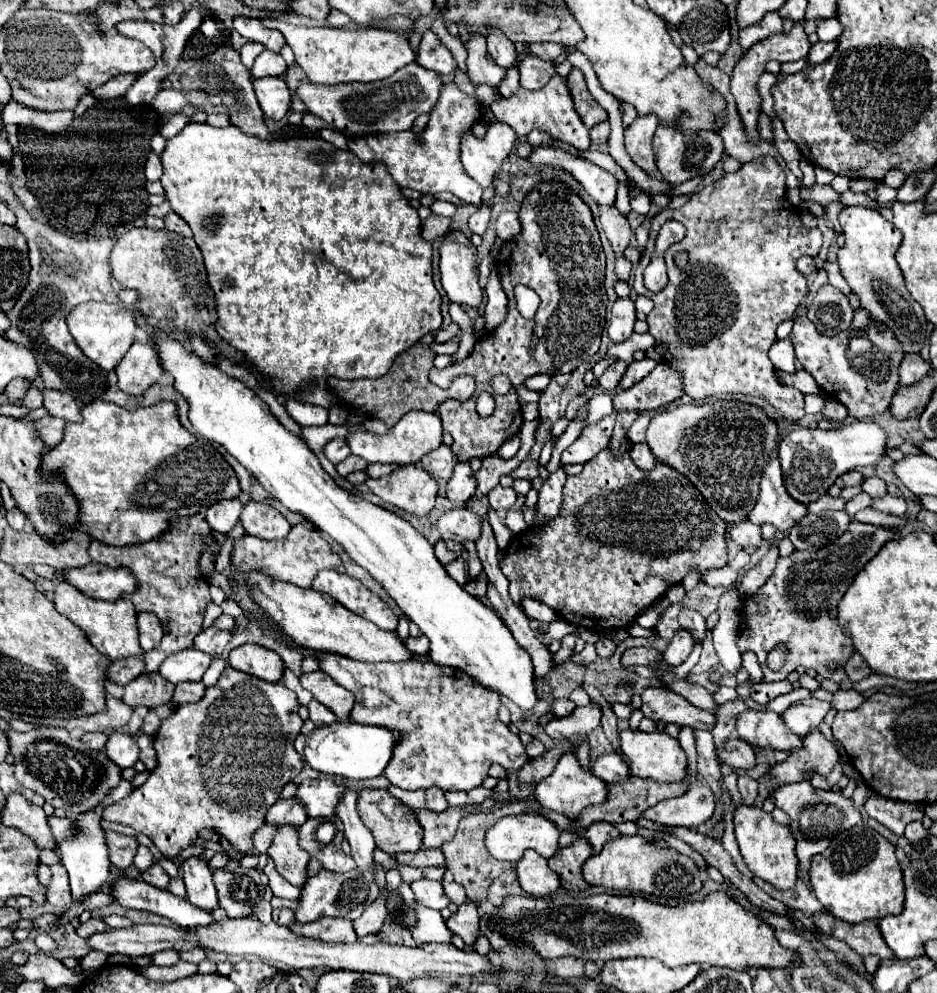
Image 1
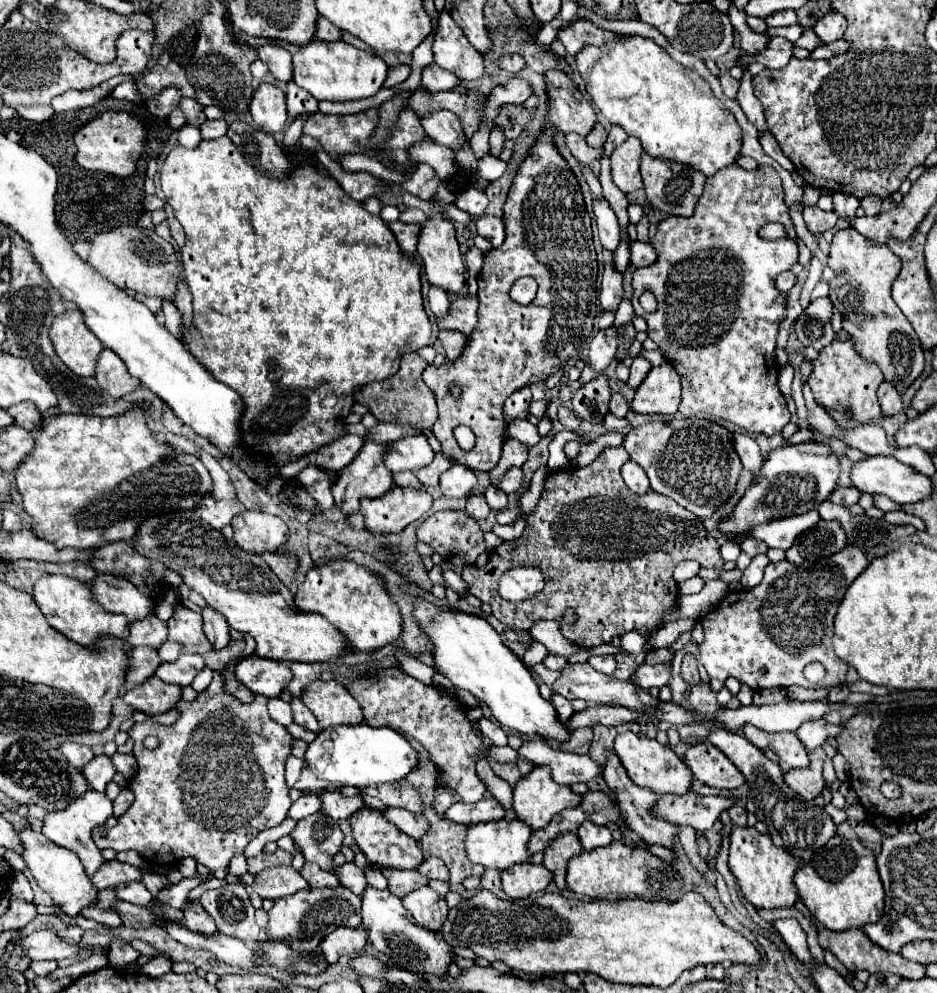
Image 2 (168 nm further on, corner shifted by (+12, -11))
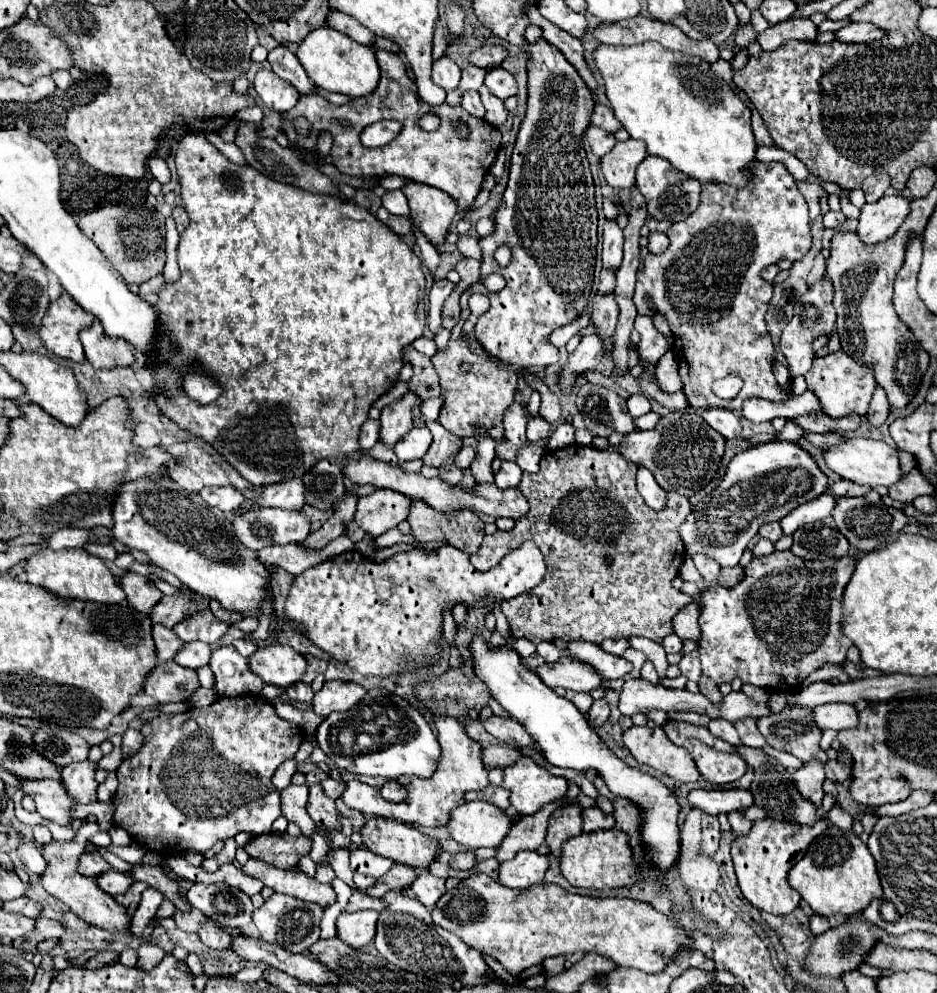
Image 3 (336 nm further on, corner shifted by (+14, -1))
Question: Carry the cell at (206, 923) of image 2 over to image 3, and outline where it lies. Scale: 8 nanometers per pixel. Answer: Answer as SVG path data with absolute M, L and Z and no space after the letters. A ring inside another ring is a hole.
M206 920L200 924L200 930L198 930L198 936L200 940L210 946L210 948L216 948L216 950L228 950L230 948L230 942L232 942L232 936L228 932L224 932L216 922L212 920Z

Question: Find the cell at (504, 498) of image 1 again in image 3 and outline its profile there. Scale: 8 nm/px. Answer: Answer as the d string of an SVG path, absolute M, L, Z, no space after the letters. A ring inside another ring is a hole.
M502 462L502 468L500 468L498 474L494 476L494 484L496 484L500 490L506 490L506 488L518 486L520 478L522 478L522 470L518 468L516 462Z

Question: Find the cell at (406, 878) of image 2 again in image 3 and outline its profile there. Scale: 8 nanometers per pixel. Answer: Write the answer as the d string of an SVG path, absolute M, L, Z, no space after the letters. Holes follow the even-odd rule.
M394 864L382 878L376 880L376 884L366 890L370 896L374 898L382 898L384 892L388 890L402 890L402 888L408 888L410 882L414 882L416 878L416 868L410 868L410 866L404 866L404 864Z

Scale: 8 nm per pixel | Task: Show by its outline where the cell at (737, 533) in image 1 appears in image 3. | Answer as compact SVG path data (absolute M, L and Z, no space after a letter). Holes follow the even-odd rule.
M778 522L762 524L760 530L758 530L758 536L760 536L760 538L768 538L770 542L776 542L776 540L782 536L782 532L778 530Z

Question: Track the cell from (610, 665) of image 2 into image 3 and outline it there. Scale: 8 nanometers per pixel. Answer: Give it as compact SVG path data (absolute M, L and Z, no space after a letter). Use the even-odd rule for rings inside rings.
M606 640L606 642L600 644L600 648L602 648L604 652L608 652L608 654L622 656L624 650L628 648L628 642L624 642L624 640Z

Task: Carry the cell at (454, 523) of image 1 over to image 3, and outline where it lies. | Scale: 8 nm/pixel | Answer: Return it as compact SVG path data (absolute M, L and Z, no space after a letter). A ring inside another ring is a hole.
M414 500L410 514L408 514L408 522L412 526L412 536L422 542L422 544L450 544L466 554L474 554L478 552L482 538L484 538L484 522L482 518L472 512L472 510L452 510L452 512L440 512L436 508L432 508L426 502Z

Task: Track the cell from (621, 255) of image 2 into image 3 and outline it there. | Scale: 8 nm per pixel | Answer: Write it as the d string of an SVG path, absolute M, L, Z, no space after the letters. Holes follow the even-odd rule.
M602 269L600 273L600 283L598 287L598 293L607 294L613 292L616 284L616 273L615 271Z

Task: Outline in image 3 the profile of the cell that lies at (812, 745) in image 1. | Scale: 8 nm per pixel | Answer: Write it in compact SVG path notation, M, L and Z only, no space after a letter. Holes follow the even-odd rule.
M812 758L810 762L806 762L802 768L792 772L792 780L796 784L796 788L800 790L800 794L814 802L816 806L820 806L822 802L822 782L824 782L824 766L820 764L818 758Z

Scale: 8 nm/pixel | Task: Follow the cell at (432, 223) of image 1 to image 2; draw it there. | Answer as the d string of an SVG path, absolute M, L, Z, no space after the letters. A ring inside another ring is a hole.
M400 220L388 224L388 228L394 232L402 252L406 254L414 254L416 252L416 242L418 242L418 232L420 232L420 224L404 224Z

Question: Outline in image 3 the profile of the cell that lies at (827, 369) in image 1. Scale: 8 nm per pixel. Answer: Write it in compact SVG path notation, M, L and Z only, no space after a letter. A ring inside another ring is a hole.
M844 350L832 352L822 360L814 360L812 368L806 372L804 378L806 378L808 390L812 390L818 396L822 410L832 418L844 418L848 414L864 416L868 412L870 398L876 388L874 370L866 364L860 364L856 358L852 358Z

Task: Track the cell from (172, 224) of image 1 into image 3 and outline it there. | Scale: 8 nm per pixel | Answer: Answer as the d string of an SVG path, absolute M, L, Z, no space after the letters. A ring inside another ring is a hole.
M174 206L174 210L172 210L172 218L174 218L174 222L176 222L178 232L184 232L186 226L188 226L188 214L186 214L186 210L184 210L182 206Z

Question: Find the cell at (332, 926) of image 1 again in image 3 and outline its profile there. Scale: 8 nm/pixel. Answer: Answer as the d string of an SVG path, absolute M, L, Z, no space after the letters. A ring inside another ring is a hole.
M364 910L364 912L344 912L336 920L338 940L352 948L362 948L368 942L372 942L376 934L376 920L378 912Z

